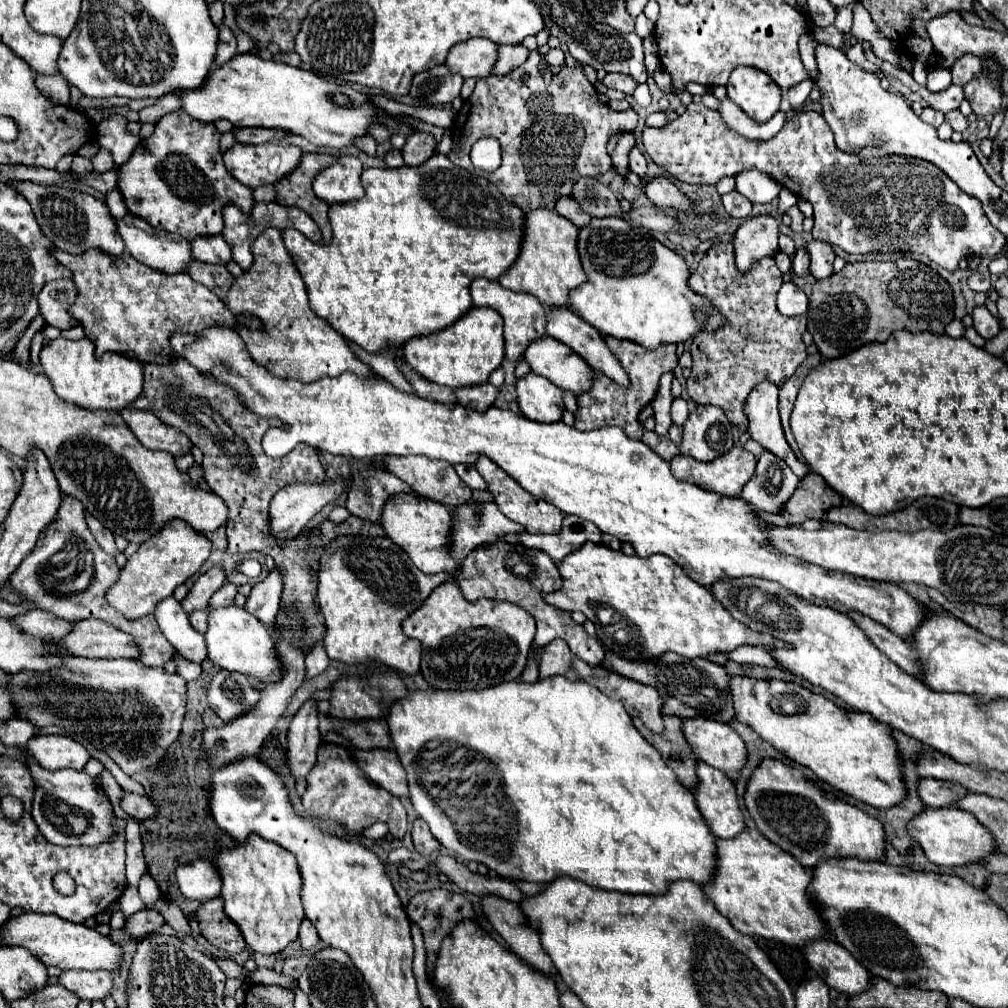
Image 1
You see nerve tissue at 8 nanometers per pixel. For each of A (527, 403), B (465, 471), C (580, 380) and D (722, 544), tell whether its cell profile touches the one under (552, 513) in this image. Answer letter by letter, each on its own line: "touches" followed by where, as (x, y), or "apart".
A: apart
B: touches (481, 476)
C: apart
D: touches (518, 482)

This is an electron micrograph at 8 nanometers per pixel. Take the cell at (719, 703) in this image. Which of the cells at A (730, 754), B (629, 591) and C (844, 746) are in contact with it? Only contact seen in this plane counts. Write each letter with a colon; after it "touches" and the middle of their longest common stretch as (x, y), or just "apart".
A: touches (706, 718)
B: touches (677, 654)
C: touches (731, 698)

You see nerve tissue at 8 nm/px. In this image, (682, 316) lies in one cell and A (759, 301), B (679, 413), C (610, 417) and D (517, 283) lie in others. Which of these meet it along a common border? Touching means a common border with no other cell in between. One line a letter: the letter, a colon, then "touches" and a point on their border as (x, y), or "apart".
A: touches (696, 292)
B: apart
C: touches (640, 344)
D: touches (581, 266)

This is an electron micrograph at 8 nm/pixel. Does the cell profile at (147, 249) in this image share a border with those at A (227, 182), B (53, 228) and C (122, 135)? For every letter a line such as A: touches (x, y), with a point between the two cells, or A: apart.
A: touches (157, 226)
B: touches (120, 235)
C: apart

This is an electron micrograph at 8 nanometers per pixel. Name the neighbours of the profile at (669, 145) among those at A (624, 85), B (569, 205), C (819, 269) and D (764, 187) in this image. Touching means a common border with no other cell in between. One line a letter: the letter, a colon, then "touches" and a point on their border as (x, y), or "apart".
A: apart
B: apart
C: touches (824, 241)
D: touches (763, 172)

